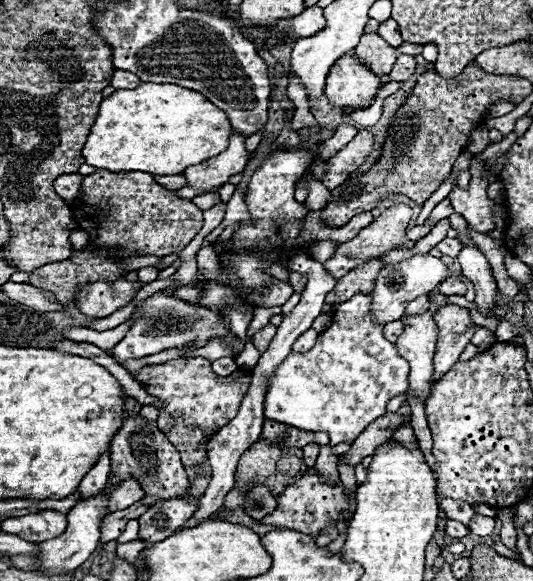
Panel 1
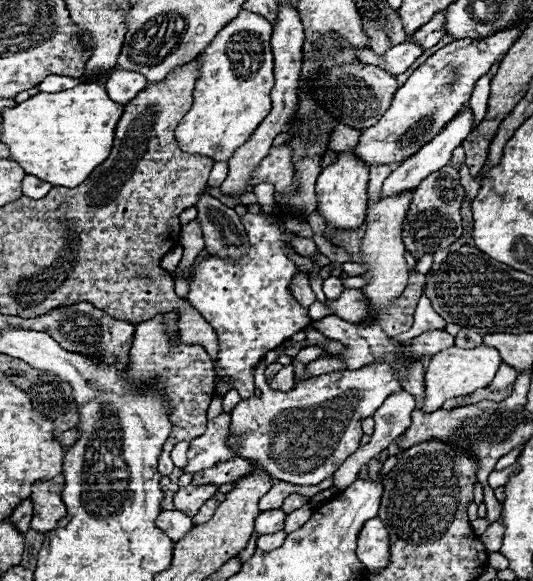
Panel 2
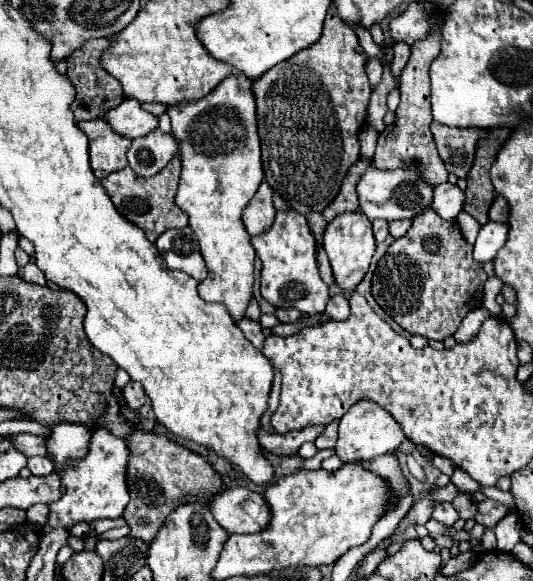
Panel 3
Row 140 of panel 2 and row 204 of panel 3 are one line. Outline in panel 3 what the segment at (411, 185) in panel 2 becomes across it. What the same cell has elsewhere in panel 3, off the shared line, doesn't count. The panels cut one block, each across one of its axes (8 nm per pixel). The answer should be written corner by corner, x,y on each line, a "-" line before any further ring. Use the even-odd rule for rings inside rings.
444,182
444,184
438,184
434,188
430,208
442,220
454,220
462,212
462,200
464,200
464,192
458,186
452,186
452,184

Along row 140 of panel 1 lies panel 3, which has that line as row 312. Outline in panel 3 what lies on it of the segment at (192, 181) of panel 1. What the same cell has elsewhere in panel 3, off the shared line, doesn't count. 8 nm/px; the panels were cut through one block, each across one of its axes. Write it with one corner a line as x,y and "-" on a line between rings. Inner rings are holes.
228,76
224,78
208,96
194,102
180,102
178,106
168,108
168,116
172,118
172,130
182,150
182,174
176,192
176,204
190,216
190,228
196,232
202,256
208,266
208,280
198,284
198,294
206,302
226,304
234,322
244,318
248,302
252,298
252,282
254,282
254,258
256,252
250,244
250,234
242,224
242,208
250,202
254,192
258,190
264,174
260,160
260,140
254,116
254,96
252,82
246,76

